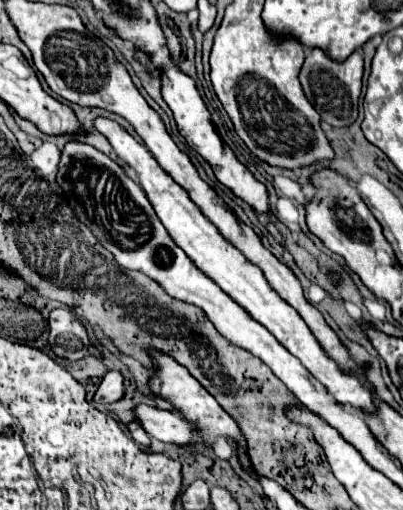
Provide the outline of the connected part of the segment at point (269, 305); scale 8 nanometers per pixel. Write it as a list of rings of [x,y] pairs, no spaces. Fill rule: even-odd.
[[[102,115],[96,117],[94,127],[110,141],[114,153],[128,167],[132,167],[136,171],[138,183],[146,191],[158,219],[162,221],[162,225],[166,227],[168,235],[174,239],[174,243],[180,249],[184,249],[184,253],[194,261],[194,265],[202,273],[206,273],[238,305],[242,305],[258,323],[262,323],[292,355],[296,355],[302,361],[302,365],[328,389],[328,393],[334,395],[334,399],[338,403],[350,403],[354,409],[362,409],[368,413],[374,411],[372,397],[370,397],[368,389],[364,389],[364,385],[358,379],[340,371],[340,367],[322,351],[320,343],[316,341],[316,337],[312,335],[312,331],[308,329],[304,319],[296,313],[296,309],[292,305],[284,303],[278,297],[278,293],[268,285],[264,273],[256,265],[246,261],[246,257],[218,233],[218,229],[202,215],[202,211],[188,197],[186,189],[178,187],[178,183],[164,173],[164,169],[158,165],[158,161],[152,157],[152,153],[146,149],[146,145],[136,141],[120,123],[116,123],[108,117],[102,117]]]

